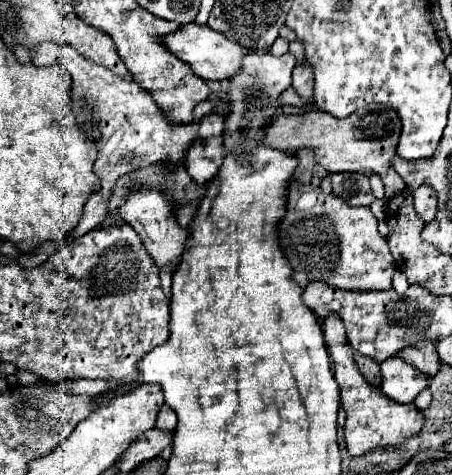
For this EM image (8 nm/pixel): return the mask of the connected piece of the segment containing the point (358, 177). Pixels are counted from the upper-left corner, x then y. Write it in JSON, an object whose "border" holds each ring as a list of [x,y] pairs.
{"border":[[[331,173],[329,175],[333,193],[349,205],[371,205],[373,195],[369,189],[369,177],[361,173]]]}

